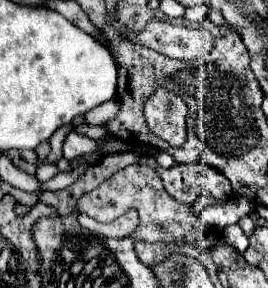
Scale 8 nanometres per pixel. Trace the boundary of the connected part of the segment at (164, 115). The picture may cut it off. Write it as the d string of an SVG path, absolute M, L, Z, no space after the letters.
M159 85L147 99L143 113L145 113L147 127L157 137L167 141L171 147L181 147L185 143L185 139L187 139L187 127L185 127L187 105L181 97L177 97L175 93L171 93L169 89Z

